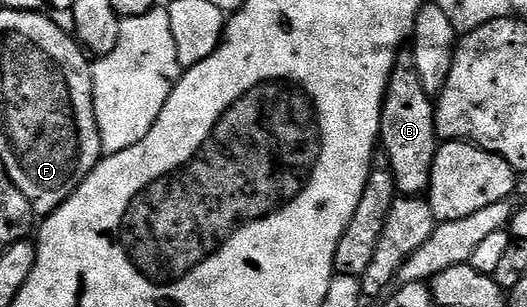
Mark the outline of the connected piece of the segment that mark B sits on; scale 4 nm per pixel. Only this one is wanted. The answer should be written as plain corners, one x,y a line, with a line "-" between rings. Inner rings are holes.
411,51
397,55
396,65
388,80
384,105
380,115
379,147
390,158
390,168
396,179
396,191
401,196
418,196
427,193
432,163
436,157
436,110
434,100
422,88

